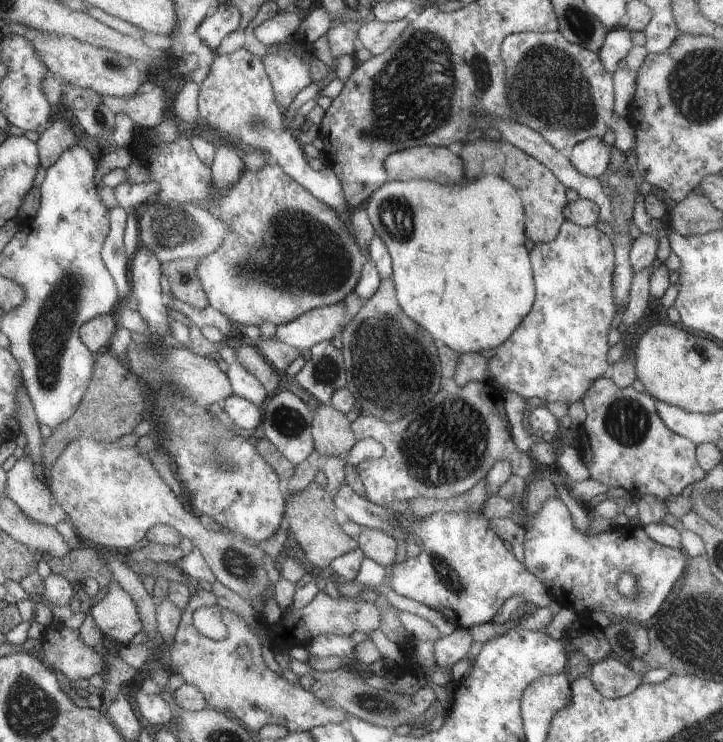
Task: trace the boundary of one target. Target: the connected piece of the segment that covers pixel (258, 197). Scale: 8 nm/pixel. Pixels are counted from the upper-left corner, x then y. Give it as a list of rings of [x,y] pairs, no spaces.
[[[269,161],[258,172],[245,168],[240,180],[221,199],[214,201],[212,194],[210,199],[198,203],[229,228],[220,248],[199,260],[197,275],[210,306],[234,322],[247,326],[260,326],[266,321],[276,326],[289,323],[305,312],[344,301],[361,279],[361,270],[368,255],[360,250],[360,245],[356,244],[354,235],[348,231],[338,212],[318,200],[275,162]]]

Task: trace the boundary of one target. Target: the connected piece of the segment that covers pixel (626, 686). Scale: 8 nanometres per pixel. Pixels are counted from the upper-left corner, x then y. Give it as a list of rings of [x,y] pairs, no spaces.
[[[614,656],[592,663],[589,680],[601,696],[616,699],[631,694],[642,684],[642,677]]]

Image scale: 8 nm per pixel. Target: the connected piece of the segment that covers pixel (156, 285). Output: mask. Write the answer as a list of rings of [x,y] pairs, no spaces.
[[[139,246],[134,253],[132,266],[130,266],[131,298],[133,298],[136,310],[142,315],[150,332],[156,334],[153,339],[157,340],[157,336],[164,336],[168,330],[168,310],[164,304],[164,294],[160,288],[160,259],[148,247]]]

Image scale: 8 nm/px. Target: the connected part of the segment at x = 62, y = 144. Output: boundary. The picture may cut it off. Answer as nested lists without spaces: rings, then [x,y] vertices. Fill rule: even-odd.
[[[61,99],[58,104],[57,115],[53,123],[40,133],[36,144],[40,149],[41,166],[48,168],[52,166],[69,148],[75,147],[78,138],[72,129],[74,120],[68,113],[65,100]]]

